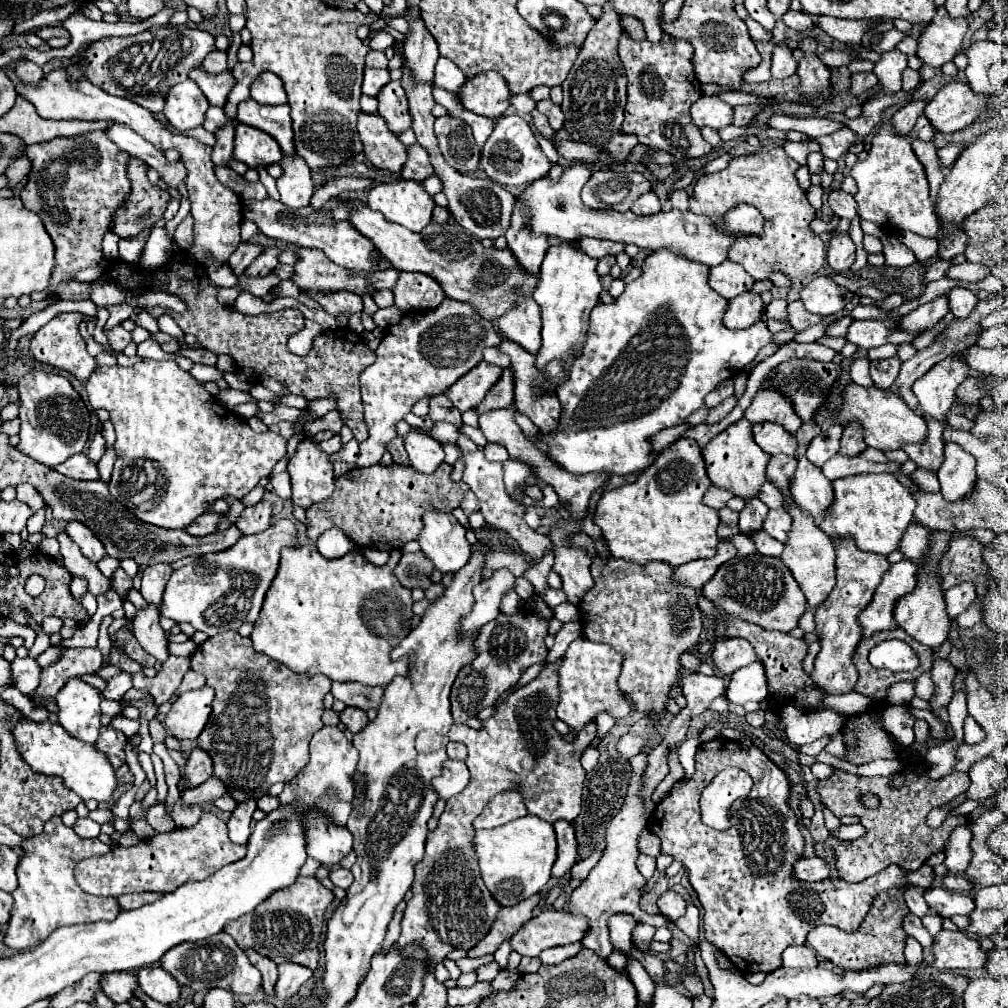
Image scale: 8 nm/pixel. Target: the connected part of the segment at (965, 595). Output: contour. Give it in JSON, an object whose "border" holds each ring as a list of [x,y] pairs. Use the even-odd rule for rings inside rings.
{"border":[[[963,584],[963,586],[953,586],[945,592],[945,604],[947,604],[947,614],[949,618],[957,618],[963,614],[973,602],[977,600],[977,592],[973,584]]]}

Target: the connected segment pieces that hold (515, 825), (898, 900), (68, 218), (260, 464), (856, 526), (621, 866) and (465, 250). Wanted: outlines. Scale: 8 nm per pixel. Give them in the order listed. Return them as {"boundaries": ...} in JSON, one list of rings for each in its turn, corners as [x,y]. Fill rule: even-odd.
{"boundaries":[[[[527,814],[491,830],[477,830],[473,844],[479,854],[485,886],[501,906],[515,906],[517,902],[539,894],[551,880],[551,868],[557,860],[555,830],[537,816]]],[[[891,888],[883,894],[879,894],[879,898],[875,898],[875,906],[871,908],[871,914],[867,914],[867,918],[863,920],[859,930],[845,932],[839,928],[817,926],[815,930],[809,932],[807,944],[811,948],[815,948],[815,952],[819,956],[827,958],[829,962],[833,962],[835,966],[839,966],[843,970],[859,972],[859,970],[879,968],[883,964],[903,964],[905,962],[903,950],[905,950],[907,934],[905,934],[901,922],[907,912],[909,912],[909,908],[905,906],[905,900],[903,900],[903,888]]],[[[103,130],[31,144],[25,152],[31,160],[31,172],[19,196],[29,210],[39,214],[53,238],[57,266],[49,288],[57,288],[59,284],[75,280],[79,270],[99,264],[103,258],[103,236],[111,230],[113,214],[125,206],[131,194],[127,174],[129,154],[121,152]]],[[[141,360],[129,368],[123,368],[123,366],[109,366],[109,368],[97,368],[89,382],[87,382],[87,394],[89,394],[89,402],[95,410],[99,408],[105,408],[109,410],[111,414],[111,422],[115,426],[115,432],[117,432],[117,440],[115,440],[115,450],[117,450],[117,456],[119,456],[119,462],[115,462],[115,468],[113,468],[113,476],[111,476],[111,482],[109,482],[109,490],[113,494],[113,498],[119,498],[139,520],[147,522],[147,524],[155,524],[155,526],[161,526],[161,528],[185,528],[189,526],[197,516],[201,516],[217,498],[223,498],[223,496],[235,496],[235,498],[243,498],[245,494],[249,494],[257,482],[265,476],[271,474],[273,466],[285,456],[285,444],[287,440],[275,432],[265,432],[265,434],[257,434],[249,428],[249,424],[241,418],[237,418],[231,410],[221,410],[221,406],[215,402],[215,398],[205,390],[203,382],[195,380],[189,372],[181,370],[179,364],[175,360],[165,360],[165,362],[157,362],[157,360]]],[[[857,474],[851,478],[839,478],[833,482],[835,504],[823,520],[823,532],[835,540],[837,536],[853,536],[857,546],[867,552],[887,556],[893,552],[903,536],[903,530],[913,520],[917,506],[913,492],[895,478],[895,474]]],[[[643,750],[641,754],[629,758],[629,768],[631,768],[631,778],[629,778],[629,788],[627,788],[627,796],[623,802],[623,808],[619,810],[619,814],[609,822],[607,826],[607,836],[605,836],[605,850],[601,860],[597,862],[597,866],[589,872],[589,876],[581,882],[579,888],[573,890],[571,898],[569,898],[569,910],[575,914],[583,914],[589,918],[591,922],[591,930],[587,932],[587,938],[583,938],[583,946],[591,948],[597,956],[601,956],[603,960],[607,960],[611,956],[611,942],[609,942],[609,934],[607,934],[607,920],[609,916],[617,914],[617,912],[627,912],[631,914],[637,922],[647,922],[654,927],[669,927],[669,920],[662,914],[651,915],[643,912],[639,908],[639,898],[645,892],[645,878],[641,876],[641,872],[637,870],[637,858],[639,858],[639,836],[641,832],[647,828],[647,806],[645,800],[641,798],[641,790],[643,790],[643,776],[647,770],[647,758],[649,752]]],[[[369,208],[355,210],[349,220],[363,236],[367,236],[375,244],[375,248],[391,262],[391,266],[395,266],[397,270],[423,272],[435,278],[449,298],[471,304],[475,312],[489,322],[495,322],[495,318],[503,316],[507,310],[513,310],[519,298],[529,298],[539,282],[539,274],[523,270],[509,248],[485,248],[455,220],[443,226],[429,224],[421,232],[411,232],[399,224],[387,222],[383,214],[371,212]],[[427,230],[439,232],[429,234]]]]}

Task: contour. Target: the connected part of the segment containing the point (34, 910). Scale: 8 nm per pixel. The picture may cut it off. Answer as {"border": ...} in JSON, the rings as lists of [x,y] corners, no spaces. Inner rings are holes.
{"border":[[[51,818],[45,826],[45,830],[39,836],[29,838],[21,846],[25,850],[25,856],[19,862],[17,878],[19,886],[13,892],[13,908],[11,918],[5,932],[5,946],[17,952],[31,950],[39,946],[51,932],[55,932],[61,926],[69,924],[87,924],[87,922],[111,922],[121,912],[117,898],[103,898],[103,896],[91,896],[83,892],[75,880],[75,866],[89,858],[89,856],[101,856],[109,852],[109,846],[103,844],[99,838],[81,838],[75,834],[73,828],[67,828],[61,818]]]}

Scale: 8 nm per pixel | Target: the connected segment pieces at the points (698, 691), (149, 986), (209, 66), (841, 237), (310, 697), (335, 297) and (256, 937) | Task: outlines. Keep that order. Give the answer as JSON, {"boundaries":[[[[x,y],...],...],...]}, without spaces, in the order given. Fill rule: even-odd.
{"boundaries":[[[[683,674],[681,678],[681,690],[687,698],[687,704],[695,714],[701,714],[709,708],[709,704],[725,696],[727,684],[721,676],[705,676],[705,674]]],[[[149,966],[149,968],[141,968],[137,972],[139,976],[139,986],[141,990],[163,1004],[175,1004],[181,998],[181,986],[179,982],[175,982],[175,978],[171,974],[167,974],[167,970],[159,968],[159,966]]],[[[213,50],[201,64],[201,70],[211,72],[211,74],[219,74],[223,70],[227,70],[227,52],[223,50]]],[[[841,218],[835,228],[835,236],[831,236],[829,240],[827,262],[833,268],[831,272],[845,272],[855,262],[855,244],[851,240],[849,228],[851,228],[851,222],[847,218]]],[[[235,630],[217,634],[199,644],[191,656],[189,668],[203,674],[207,678],[207,686],[215,690],[213,712],[207,726],[197,738],[197,746],[211,756],[213,776],[227,786],[227,794],[235,802],[245,802],[251,798],[257,800],[267,794],[269,786],[273,786],[275,782],[289,782],[299,774],[303,766],[307,766],[309,740],[319,728],[323,728],[323,698],[331,690],[331,680],[327,676],[297,674],[281,662],[255,652],[251,646],[251,638],[245,638]]],[[[343,292],[343,294],[325,294],[325,296],[313,296],[321,308],[333,316],[339,314],[363,314],[363,300],[357,294]]],[[[299,876],[295,880],[295,886],[279,890],[279,894],[271,894],[271,898],[263,902],[263,906],[255,908],[255,912],[229,922],[225,926],[225,932],[231,934],[243,950],[253,948],[277,964],[295,962],[315,970],[319,966],[319,936],[323,918],[333,900],[333,892],[325,888],[317,878]]]]}

